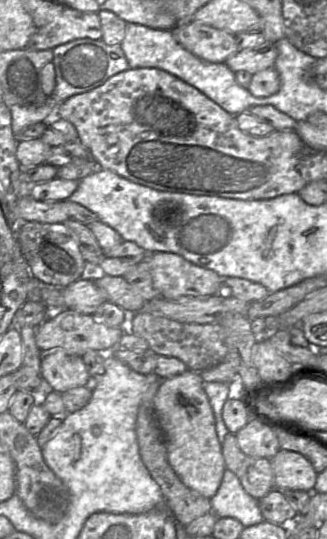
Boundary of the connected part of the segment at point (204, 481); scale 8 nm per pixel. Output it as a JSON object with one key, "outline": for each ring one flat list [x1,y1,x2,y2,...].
{"outline":[[186,372,165,379,154,398,155,415,165,438,168,462,191,490,211,499,217,493,226,469,213,409,203,389,199,372]]}

